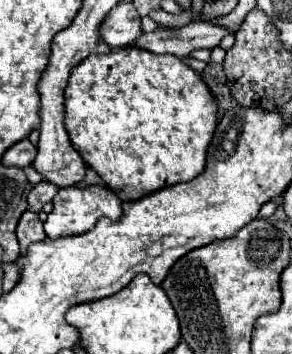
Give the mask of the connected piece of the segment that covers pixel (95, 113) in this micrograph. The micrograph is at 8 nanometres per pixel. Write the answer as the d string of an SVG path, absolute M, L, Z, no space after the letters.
M139 47L89 55L71 71L65 89L65 127L73 147L107 187L121 193L123 201L195 179L205 167L205 153L217 123L217 103L209 87L175 55L155 55Z

